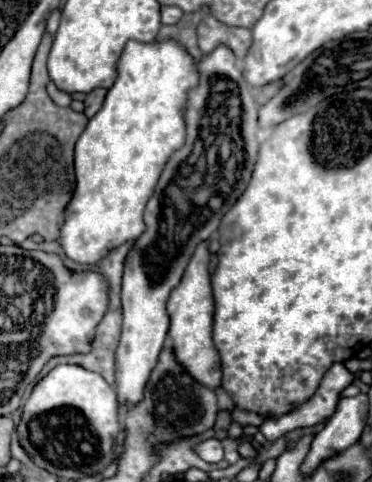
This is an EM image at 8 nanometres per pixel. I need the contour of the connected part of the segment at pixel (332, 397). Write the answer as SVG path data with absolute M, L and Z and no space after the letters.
M334 363L322 377L316 393L306 403L298 405L280 419L266 419L266 423L260 427L266 439L270 439L272 443L280 435L294 431L296 427L314 427L316 423L332 417L340 399L340 391L348 387L352 379L354 375L342 363Z

